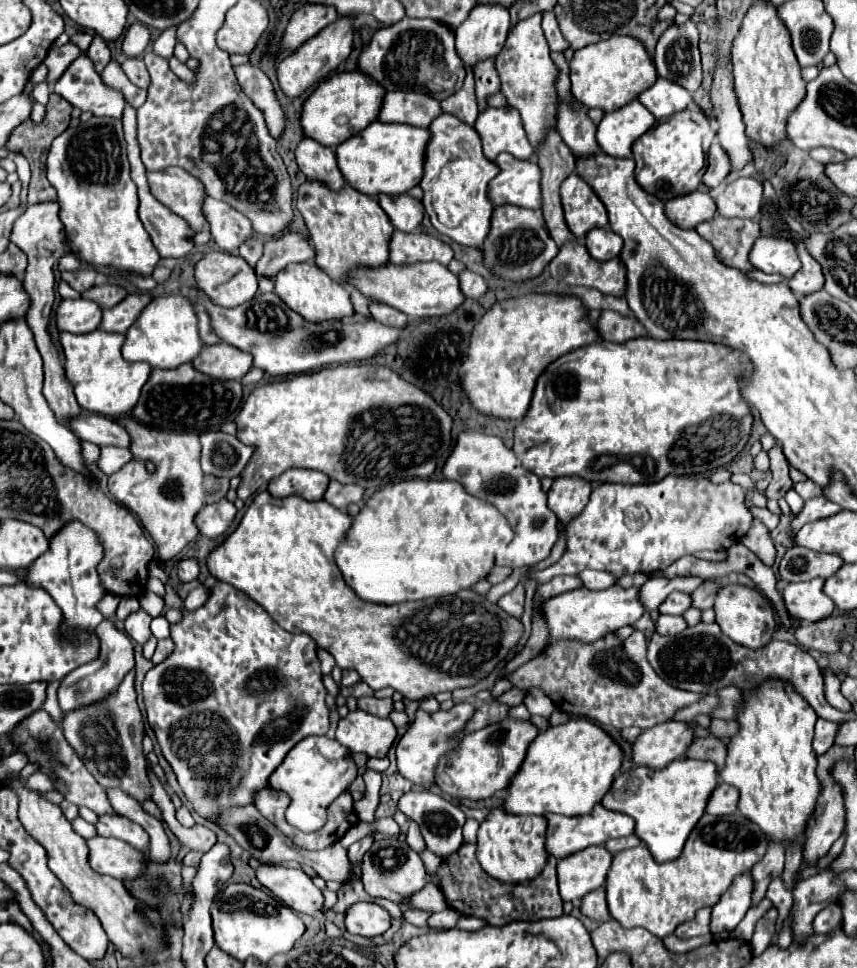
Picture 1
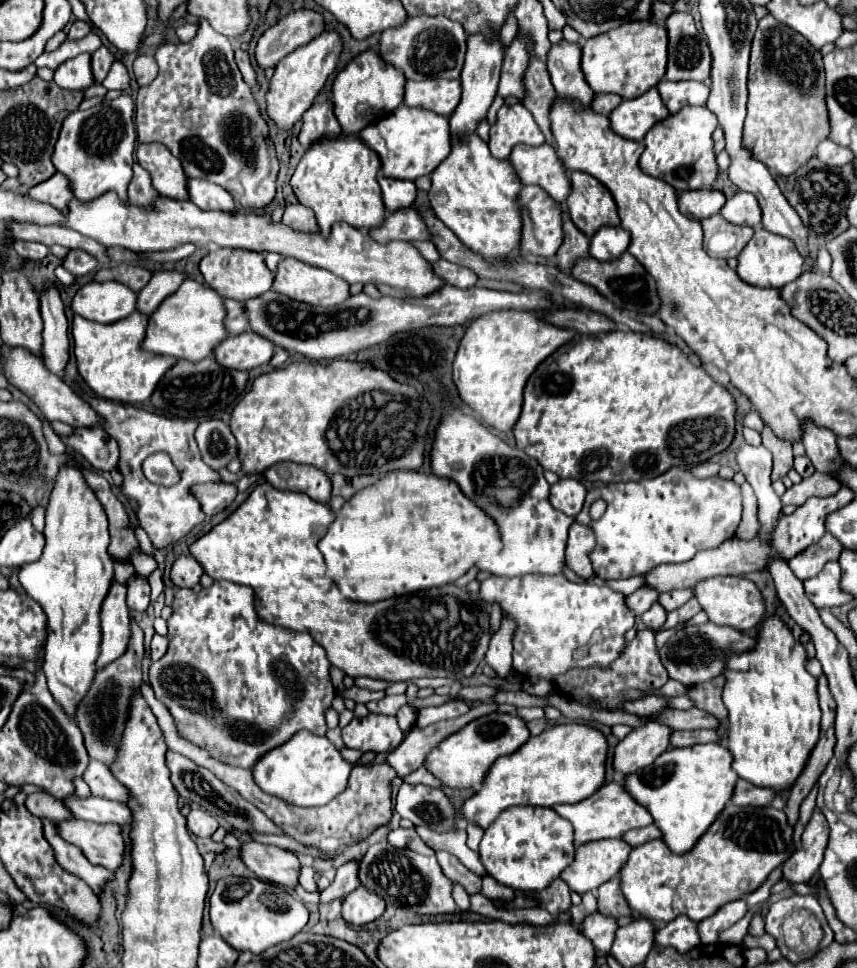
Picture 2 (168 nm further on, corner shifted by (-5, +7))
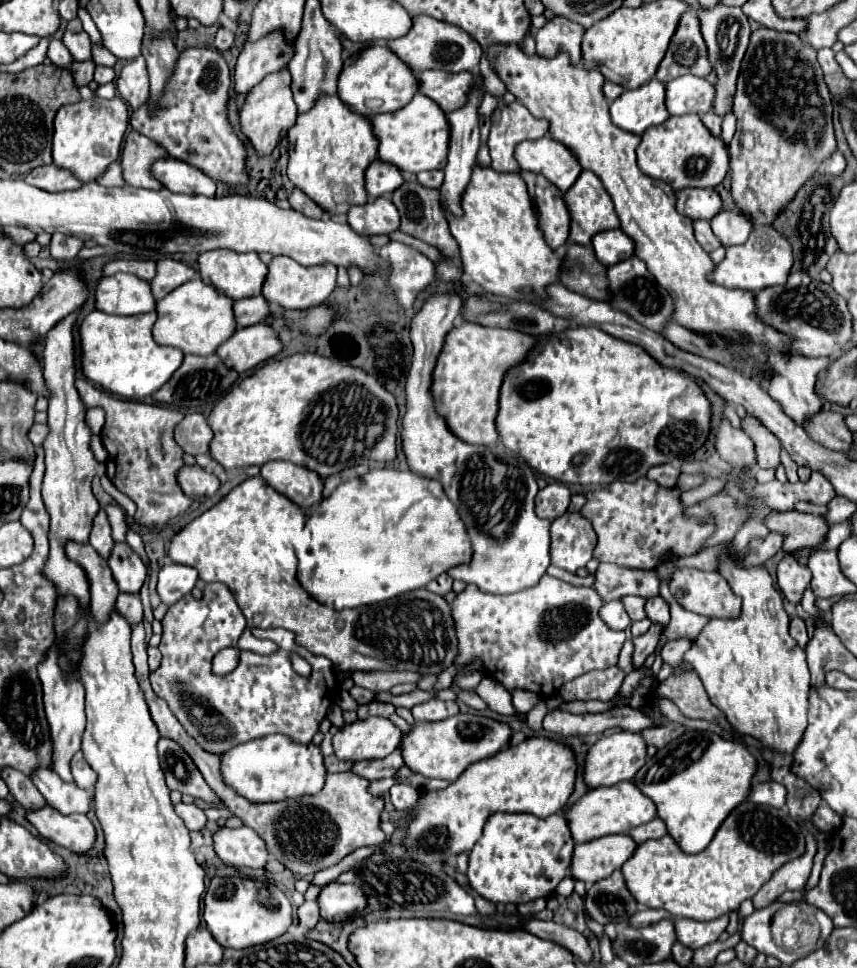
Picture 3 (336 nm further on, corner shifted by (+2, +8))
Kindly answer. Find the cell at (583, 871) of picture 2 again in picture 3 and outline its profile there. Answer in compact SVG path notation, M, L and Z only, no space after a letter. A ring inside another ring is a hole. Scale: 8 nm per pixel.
M609 835L591 843L575 845L571 873L575 879L595 883L619 869L637 849L629 835Z

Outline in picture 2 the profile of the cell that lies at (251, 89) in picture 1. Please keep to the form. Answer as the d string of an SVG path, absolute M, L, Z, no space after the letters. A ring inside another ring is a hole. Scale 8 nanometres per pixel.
M236 48L236 64L244 76L244 82L250 86L250 88L258 88L258 80L256 80L256 68L250 60L250 54L242 48Z

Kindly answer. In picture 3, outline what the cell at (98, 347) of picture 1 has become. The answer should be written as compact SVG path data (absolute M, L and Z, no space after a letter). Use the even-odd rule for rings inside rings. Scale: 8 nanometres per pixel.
M103 311L89 313L79 327L85 377L101 389L123 399L143 399L147 395L153 395L161 385L171 379L173 371L181 367L185 357L179 349L157 345L153 341L151 329L155 321L155 311L133 317L119 317Z

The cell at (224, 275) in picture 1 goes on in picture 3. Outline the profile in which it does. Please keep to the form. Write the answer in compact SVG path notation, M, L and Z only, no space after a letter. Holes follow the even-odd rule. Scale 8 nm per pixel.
M207 251L199 257L199 275L231 299L243 299L261 293L267 267L255 252Z

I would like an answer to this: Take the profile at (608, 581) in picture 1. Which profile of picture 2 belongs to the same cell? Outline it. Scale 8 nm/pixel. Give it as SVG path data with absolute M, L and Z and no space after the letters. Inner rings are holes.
M574 522L568 532L568 546L566 546L566 566L574 570L580 578L592 578L594 568L588 560L588 552L596 545L596 538L593 530L588 526L582 526Z

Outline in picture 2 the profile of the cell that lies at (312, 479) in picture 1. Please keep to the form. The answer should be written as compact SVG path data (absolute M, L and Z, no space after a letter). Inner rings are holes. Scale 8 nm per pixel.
M280 462L270 466L264 472L264 478L278 490L304 492L320 502L330 500L330 476L312 466L302 466L296 462Z

